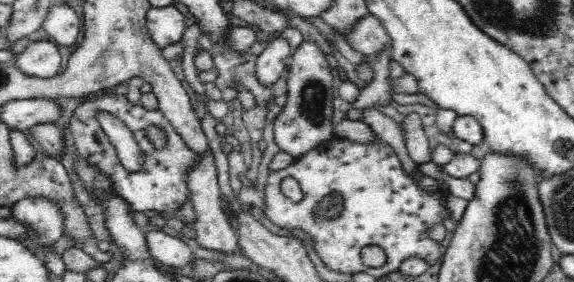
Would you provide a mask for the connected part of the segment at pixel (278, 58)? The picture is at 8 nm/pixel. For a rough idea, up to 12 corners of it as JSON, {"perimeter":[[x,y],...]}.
{"perimeter":[[279,35],[255,64],[260,86],[280,80],[293,52]]}

